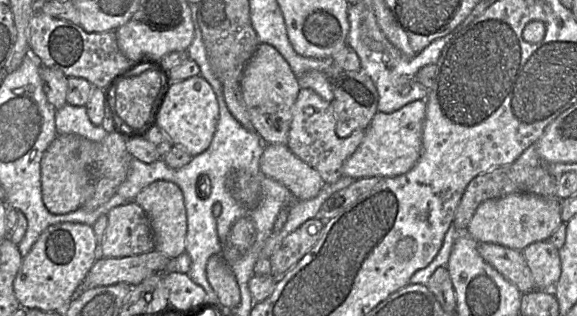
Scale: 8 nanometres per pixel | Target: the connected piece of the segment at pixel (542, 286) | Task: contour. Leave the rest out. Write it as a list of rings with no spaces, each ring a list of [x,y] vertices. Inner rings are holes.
[[[546,240],[534,242],[521,252],[532,271],[536,290],[551,290],[561,274],[559,250]]]

